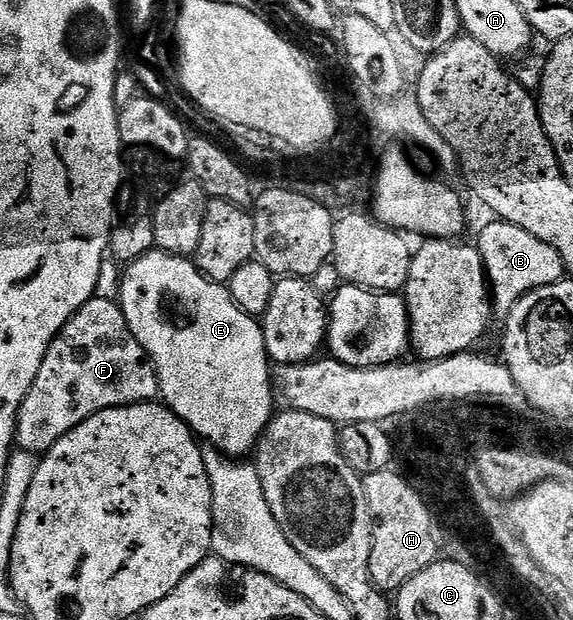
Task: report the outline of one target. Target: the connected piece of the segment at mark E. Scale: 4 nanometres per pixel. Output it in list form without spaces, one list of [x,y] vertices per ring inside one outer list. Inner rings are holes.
[[[155,247],[145,253],[140,259],[129,262],[121,274],[120,304],[123,315],[127,320],[132,335],[139,341],[151,363],[155,367],[156,375],[159,376],[159,387],[161,389],[161,400],[169,405],[172,412],[188,426],[203,442],[211,441],[218,449],[231,453],[231,458],[242,459],[246,452],[253,450],[259,444],[260,438],[266,432],[266,426],[272,420],[270,413],[270,373],[271,362],[266,354],[266,334],[262,332],[261,324],[255,318],[249,317],[239,305],[234,302],[234,297],[225,284],[212,281],[205,277],[198,269],[193,260],[185,257],[177,257],[175,253],[164,253]]]

